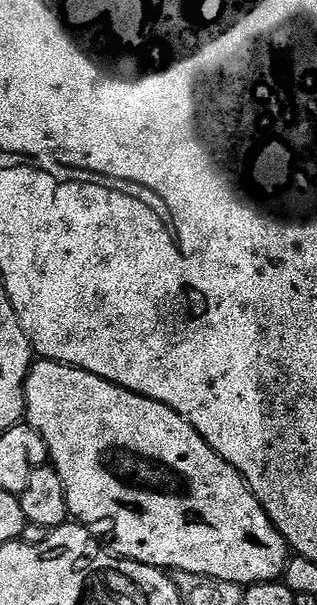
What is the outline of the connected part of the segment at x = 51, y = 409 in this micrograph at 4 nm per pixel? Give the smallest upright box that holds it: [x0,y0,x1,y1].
[24,359,290,585]

